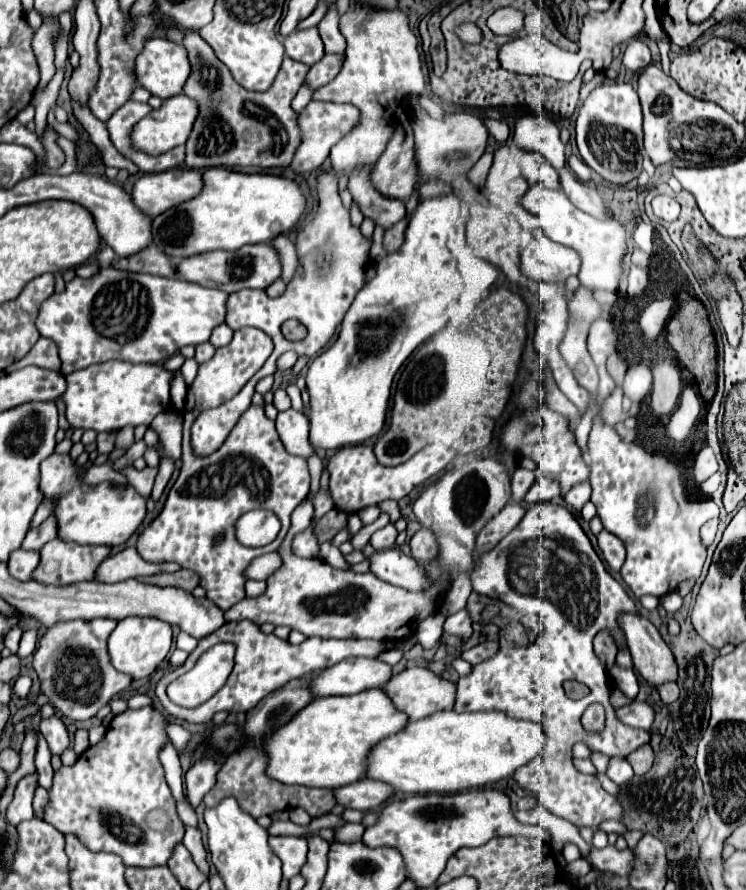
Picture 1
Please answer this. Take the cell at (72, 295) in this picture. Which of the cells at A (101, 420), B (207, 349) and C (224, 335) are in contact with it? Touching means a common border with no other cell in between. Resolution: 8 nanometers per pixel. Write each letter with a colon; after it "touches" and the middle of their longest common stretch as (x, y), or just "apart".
A: touches (113, 360)
B: touches (202, 343)
C: touches (214, 329)

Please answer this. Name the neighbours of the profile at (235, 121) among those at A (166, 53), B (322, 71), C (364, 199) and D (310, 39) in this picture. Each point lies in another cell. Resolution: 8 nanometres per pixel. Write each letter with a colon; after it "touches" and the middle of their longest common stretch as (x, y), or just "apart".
A: touches (190, 66)
B: touches (306, 75)
C: apart
D: touches (297, 61)

